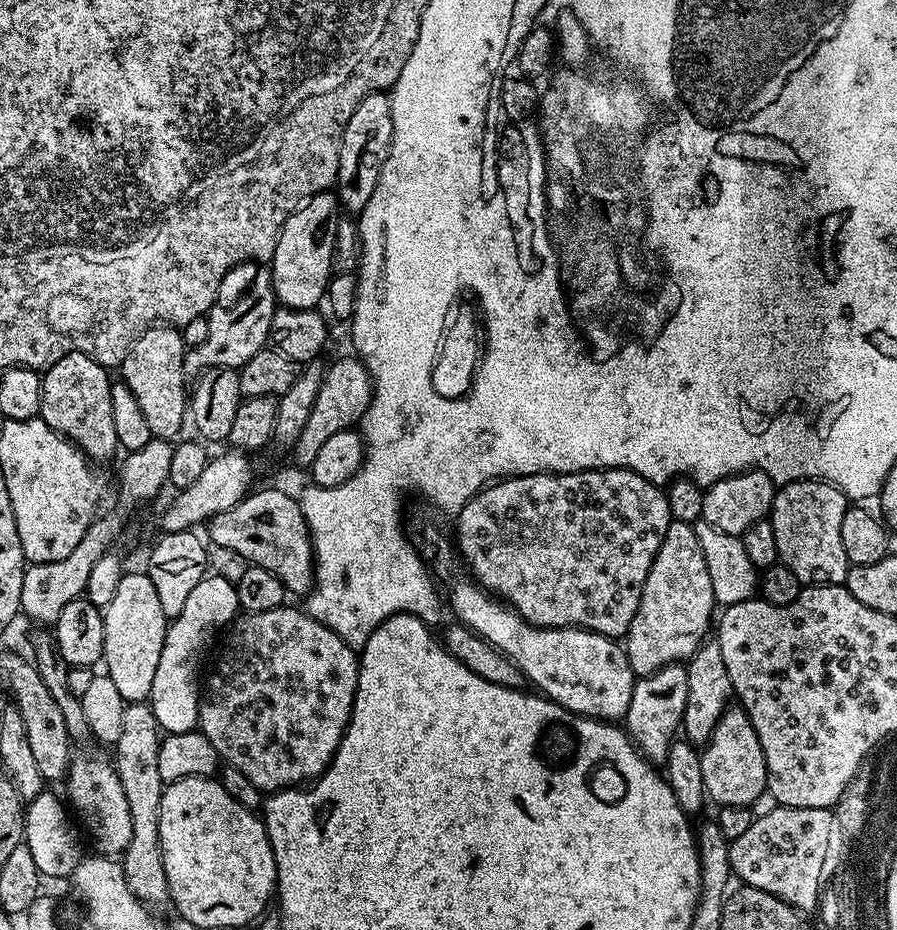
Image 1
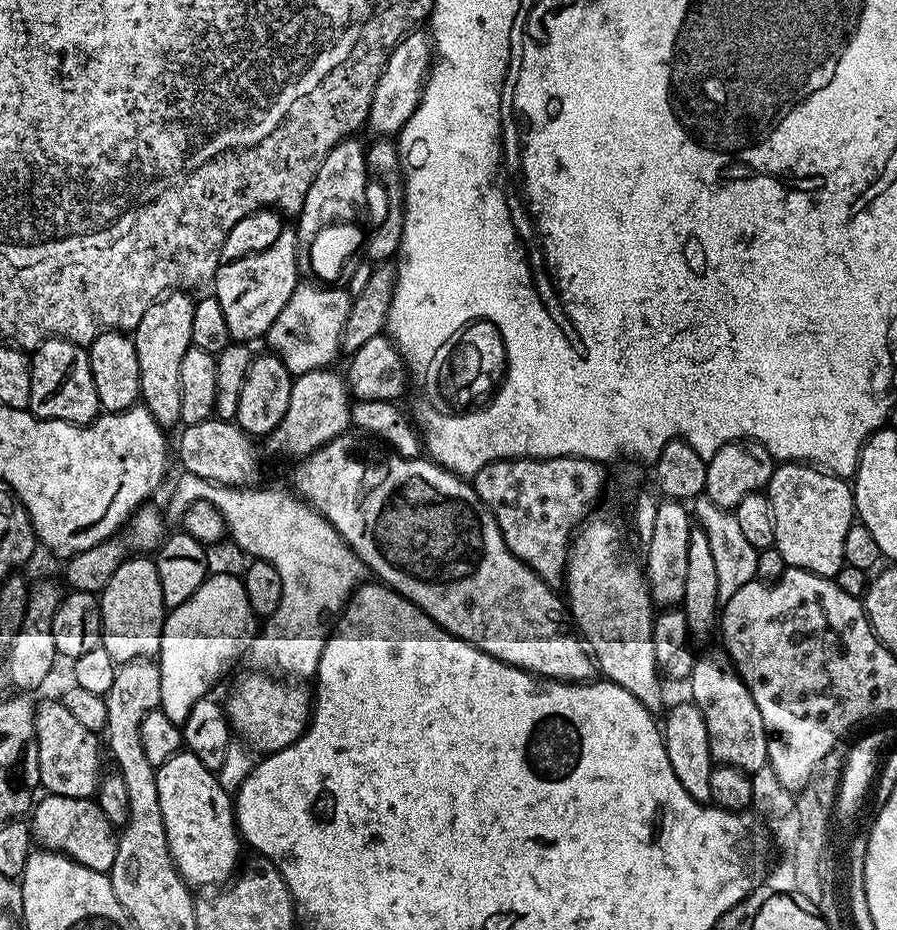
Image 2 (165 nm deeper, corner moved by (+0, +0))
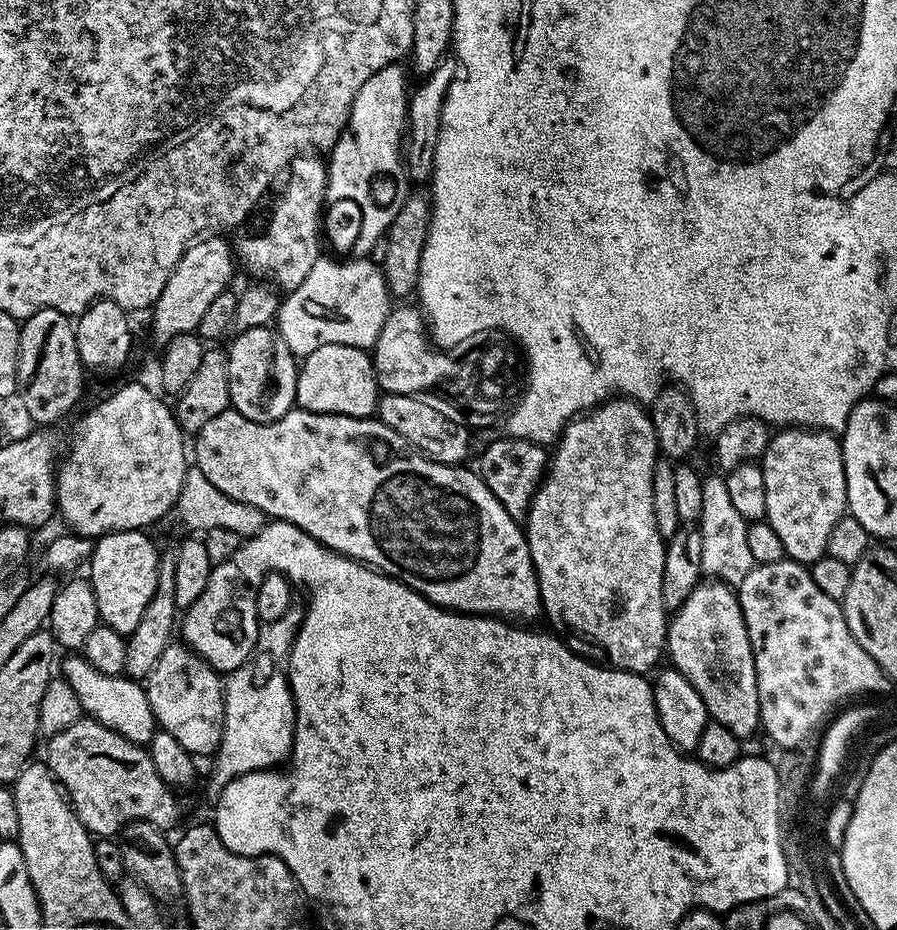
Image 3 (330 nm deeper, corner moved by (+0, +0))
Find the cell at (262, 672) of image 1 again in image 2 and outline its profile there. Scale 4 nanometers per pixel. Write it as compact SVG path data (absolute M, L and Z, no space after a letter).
M268 674L260 675L264 676L244 676L229 690L228 701L223 701L222 704L224 716L233 733L253 753L281 752L308 729L314 700L309 689L307 692L300 685L303 683L285 682Z

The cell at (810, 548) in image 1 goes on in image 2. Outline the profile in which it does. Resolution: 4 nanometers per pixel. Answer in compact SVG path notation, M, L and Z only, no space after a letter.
M784 462L772 472L766 495L774 522L774 547L781 552L787 567L801 568L819 576L836 577L845 567L842 545L846 542L846 530L850 530L854 523L854 492L849 481L807 462Z

